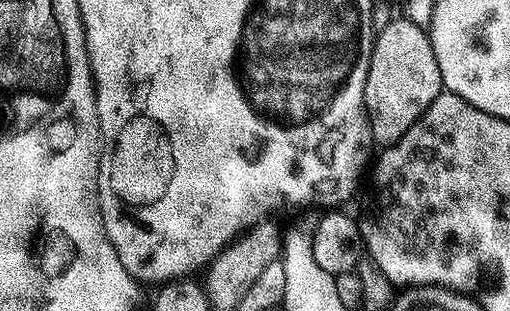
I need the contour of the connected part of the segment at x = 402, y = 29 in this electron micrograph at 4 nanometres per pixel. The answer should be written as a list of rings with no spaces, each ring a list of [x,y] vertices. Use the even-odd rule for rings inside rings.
[[[406,18],[391,20],[383,29],[378,29],[371,46],[371,61],[369,62],[369,74],[365,80],[365,110],[367,111],[367,121],[371,127],[371,138],[376,145],[386,146],[396,144],[429,110],[431,103],[438,98],[439,93],[444,91],[443,79],[441,78],[441,66],[437,66],[437,54],[433,54],[431,38],[426,27],[415,25]]]

